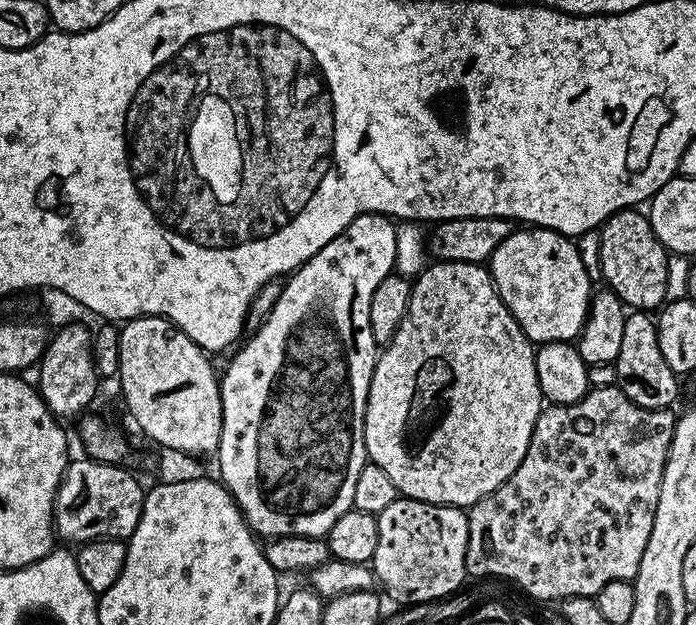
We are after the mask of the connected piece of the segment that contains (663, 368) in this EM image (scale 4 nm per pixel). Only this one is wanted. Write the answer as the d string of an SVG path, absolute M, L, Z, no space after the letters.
M632 310L625 315L622 326L622 346L618 350L616 366L616 384L626 394L630 402L643 408L673 407L676 395L680 392L678 374L666 366L662 350L658 347L658 330L655 319L647 311Z

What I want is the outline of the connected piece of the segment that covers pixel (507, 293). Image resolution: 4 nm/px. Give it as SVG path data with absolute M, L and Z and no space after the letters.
M535 226L514 230L494 250L490 271L502 302L533 345L572 342L583 332L594 283L586 274L577 245L569 237Z

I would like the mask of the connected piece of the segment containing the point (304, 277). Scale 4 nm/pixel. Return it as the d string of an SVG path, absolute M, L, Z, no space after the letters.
M367 212L355 216L314 258L296 269L287 277L284 289L276 300L276 305L268 312L264 325L248 340L248 345L228 364L228 369L219 377L220 401L222 402L222 430L220 431L219 479L230 495L236 499L240 513L253 533L260 538L277 536L318 536L327 537L330 526L342 518L342 514L352 511L354 502L354 485L358 483L358 473L366 463L364 451L364 415L372 375L376 369L378 345L374 342L374 334L370 334L370 298L374 298L374 290L382 278L393 275L396 266L396 224L391 219L377 212Z

